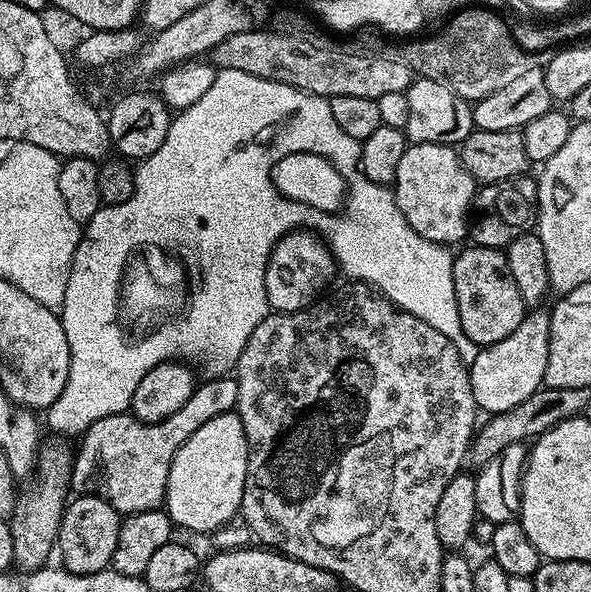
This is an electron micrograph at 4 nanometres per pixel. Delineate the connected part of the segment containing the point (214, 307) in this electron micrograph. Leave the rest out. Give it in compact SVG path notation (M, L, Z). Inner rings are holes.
M220 69L214 79L214 84L207 89L206 95L202 95L202 99L198 99L198 103L190 103L190 107L179 110L173 116L170 127L166 131L166 139L162 139L162 147L158 147L158 151L154 151L154 155L143 158L139 162L140 169L138 165L135 170L136 186L134 187L134 195L130 195L130 199L126 199L126 203L118 203L117 205L101 204L99 211L96 212L100 216L100 277L70 277L68 280L72 284L72 301L64 301L64 306L59 309L58 316L62 327L66 331L66 343L70 343L70 375L66 379L66 387L62 391L62 395L58 395L58 399L54 399L54 403L46 411L48 425L56 432L53 434L76 439L83 435L94 423L98 423L98 419L106 419L106 415L129 412L134 399L134 390L138 388L138 383L142 383L146 371L158 367L160 361L201 356L208 361L209 374L224 375L235 370L236 361L242 355L250 335L254 335L254 327L258 327L258 323L262 323L262 319L268 316L270 312L266 299L266 267L270 255L276 244L287 233L294 233L303 229L315 231L324 238L328 248L332 251L333 257L336 258L339 272L348 276L345 278L356 283L363 283L379 291L399 309L405 309L410 315L422 319L422 323L430 323L430 327L442 331L442 335L446 335L446 339L450 339L454 343L458 355L466 363L470 363L480 354L481 346L475 345L470 339L466 339L466 335L462 331L462 319L458 319L458 303L454 299L454 275L452 274L453 254L445 246L434 243L430 239L422 239L422 235L418 235L418 241L382 241L382 253L380 253L380 199L378 201L374 197L369 199L367 201L368 206L364 208L364 211L350 211L350 203L345 199L342 206L347 215L338 217L329 215L326 211L320 194L322 191L321 184L311 182L308 179L302 183L286 183L286 159L293 157L298 151L316 151L316 147L314 147L314 145L318 145L316 141L322 141L322 143L326 141L330 145L330 137L336 137L336 135L340 135L340 124L334 119L334 111L330 111L329 98L319 97L313 93L303 93L302 90L290 87L286 83L262 79L258 75L250 75L246 71L238 71L237 69ZM143 245L161 245L164 249L173 249L184 260L184 269L188 272L188 281L192 284L193 293L188 297L188 310L184 313L184 321L172 321L169 325L162 326L153 337L140 337L137 341L127 341L124 338L123 331L120 330L119 323L116 322L116 316L119 318L122 313L121 293L88 293L88 281L92 281L92 285L96 285L96 289L112 289L112 285L122 285L126 270L133 260L131 257ZM392 247L406 247L406 269L404 269L404 265L400 269L400 263L404 263L404 253L400 253L398 249L392 249Z

